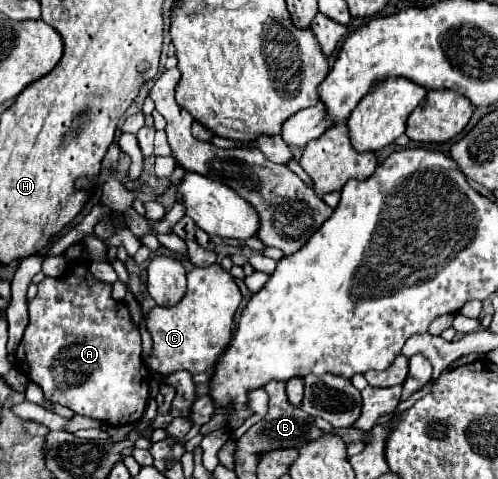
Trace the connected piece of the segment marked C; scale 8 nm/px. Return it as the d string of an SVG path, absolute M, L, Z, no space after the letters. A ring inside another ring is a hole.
M218 264L206 268L194 268L188 274L188 290L186 296L172 308L154 306L146 318L146 330L152 336L152 354L146 364L152 372L172 374L176 370L188 370L190 374L206 372L210 366L208 342L212 340L212 364L216 364L218 356L228 346L234 330L234 314L242 302L240 288L236 286L230 272L220 268Z

